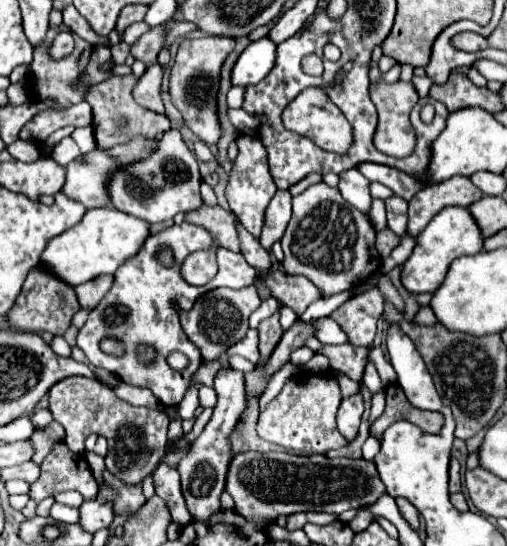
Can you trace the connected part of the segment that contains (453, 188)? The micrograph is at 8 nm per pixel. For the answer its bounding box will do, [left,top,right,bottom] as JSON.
[407,177,483,237]

